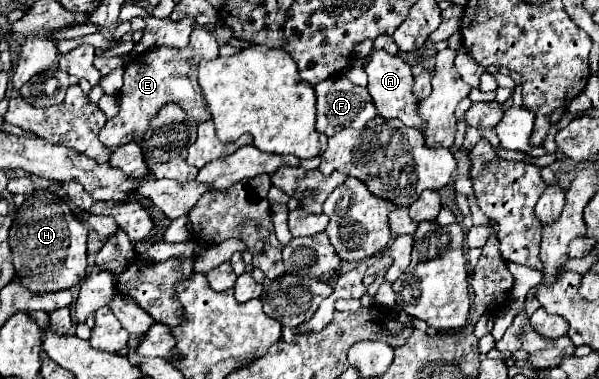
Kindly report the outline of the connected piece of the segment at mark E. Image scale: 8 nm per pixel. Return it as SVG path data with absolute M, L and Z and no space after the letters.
M195 27L191 33L191 41L185 49L153 49L149 53L141 53L133 57L123 75L123 87L119 93L119 113L105 123L99 131L99 139L105 147L117 149L121 141L131 135L135 143L141 143L145 131L151 121L157 117L159 109L167 103L177 103L193 121L203 123L209 119L209 111L205 109L201 91L197 89L197 65L203 57L215 59L219 55L219 43L211 31L203 27Z

